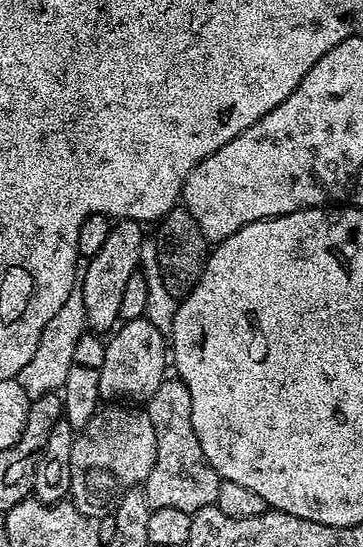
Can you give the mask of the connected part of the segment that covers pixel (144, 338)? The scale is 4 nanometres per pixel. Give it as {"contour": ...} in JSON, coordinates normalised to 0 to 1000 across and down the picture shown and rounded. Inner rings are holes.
{"contour":[[[399,578],[369,587],[336,587],[289,625],[289,634],[273,704],[273,722],[281,729],[358,729],[347,726],[410,729],[460,687],[460,618],[405,587]]]}

